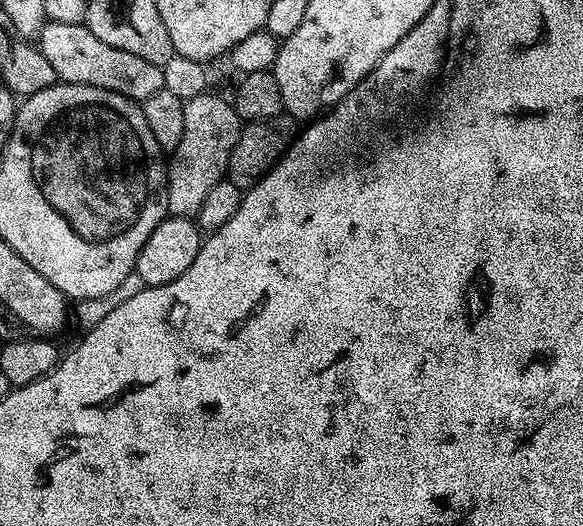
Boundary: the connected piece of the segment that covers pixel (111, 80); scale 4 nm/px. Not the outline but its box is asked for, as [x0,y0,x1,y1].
[38,21,166,103]

